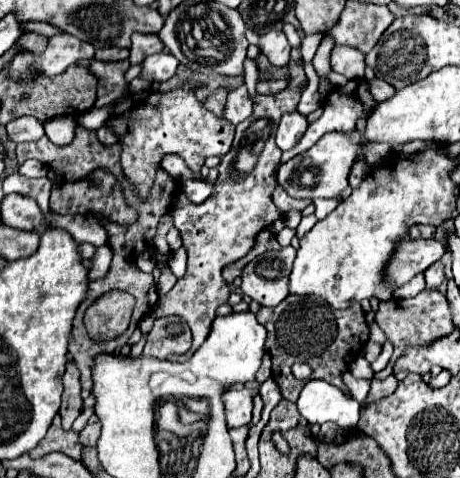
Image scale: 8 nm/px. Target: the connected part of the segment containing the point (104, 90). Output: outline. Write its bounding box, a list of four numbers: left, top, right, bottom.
[90,61,130,107]

